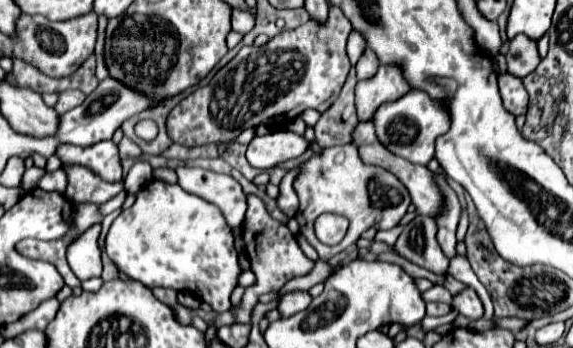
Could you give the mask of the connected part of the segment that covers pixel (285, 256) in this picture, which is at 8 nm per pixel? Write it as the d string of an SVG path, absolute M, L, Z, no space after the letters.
M248 194L248 212L246 212L246 220L244 220L242 238L244 238L244 254L248 256L248 260L252 264L256 282L246 288L244 298L242 298L240 306L236 308L236 322L250 322L250 312L262 294L280 290L288 280L308 274L316 262L310 260L304 252L300 252L300 246L298 246L296 238L292 236L292 232L288 230L288 226L274 220L268 214L264 202L256 194Z

